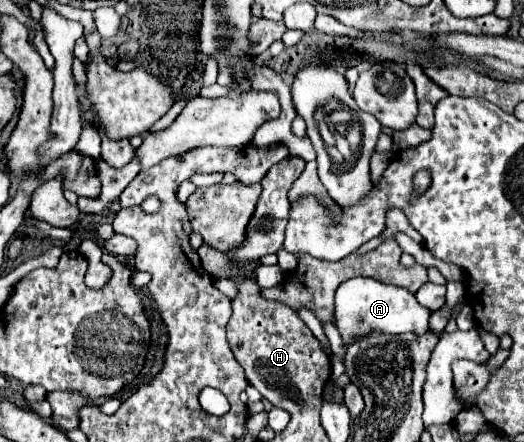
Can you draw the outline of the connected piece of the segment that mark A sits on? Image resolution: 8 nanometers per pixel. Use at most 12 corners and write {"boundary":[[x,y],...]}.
{"boundary":[[355,277],[335,293],[345,343],[429,331],[407,289]]}

